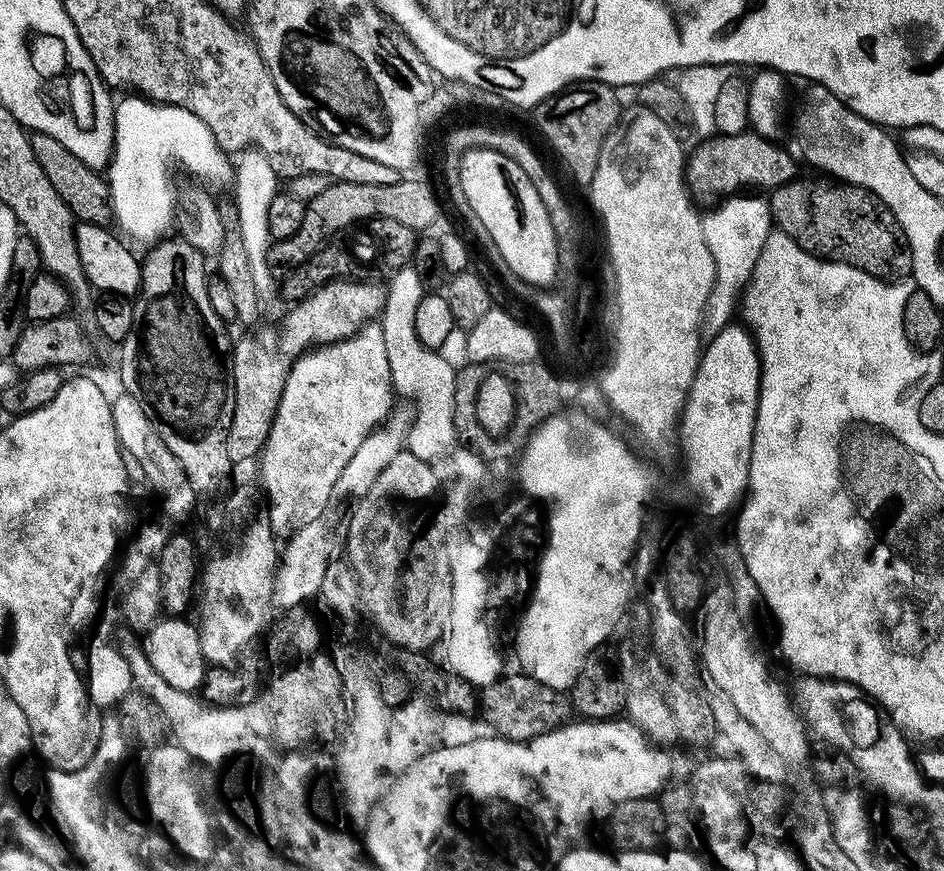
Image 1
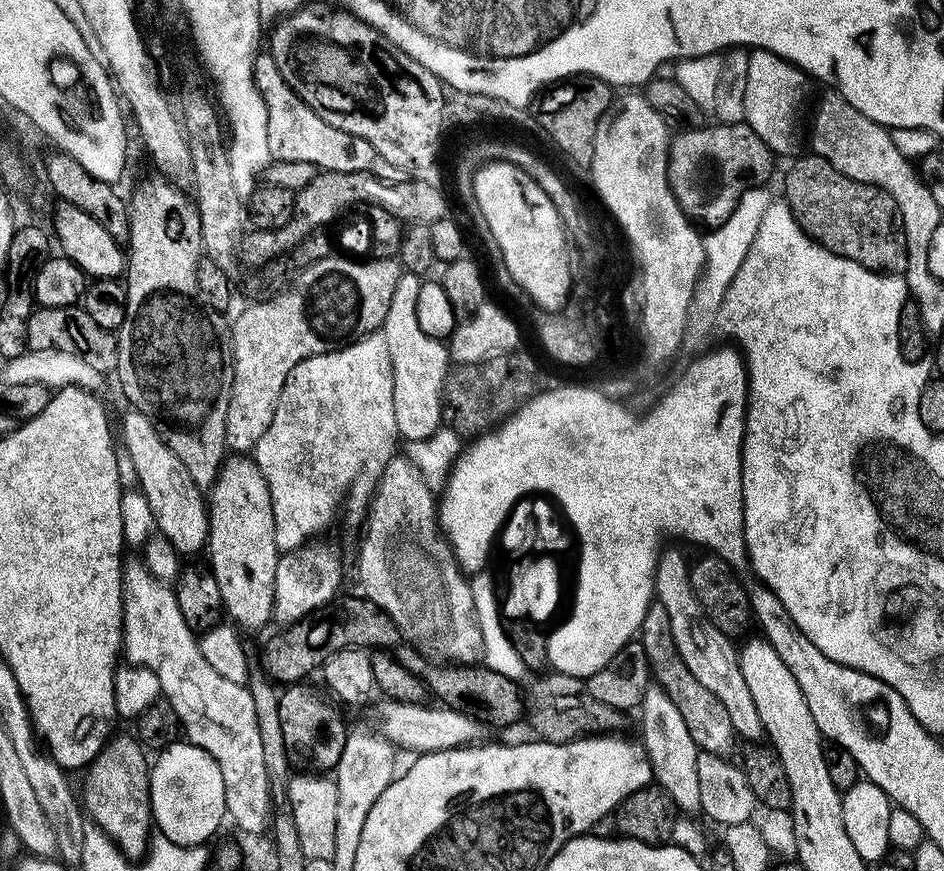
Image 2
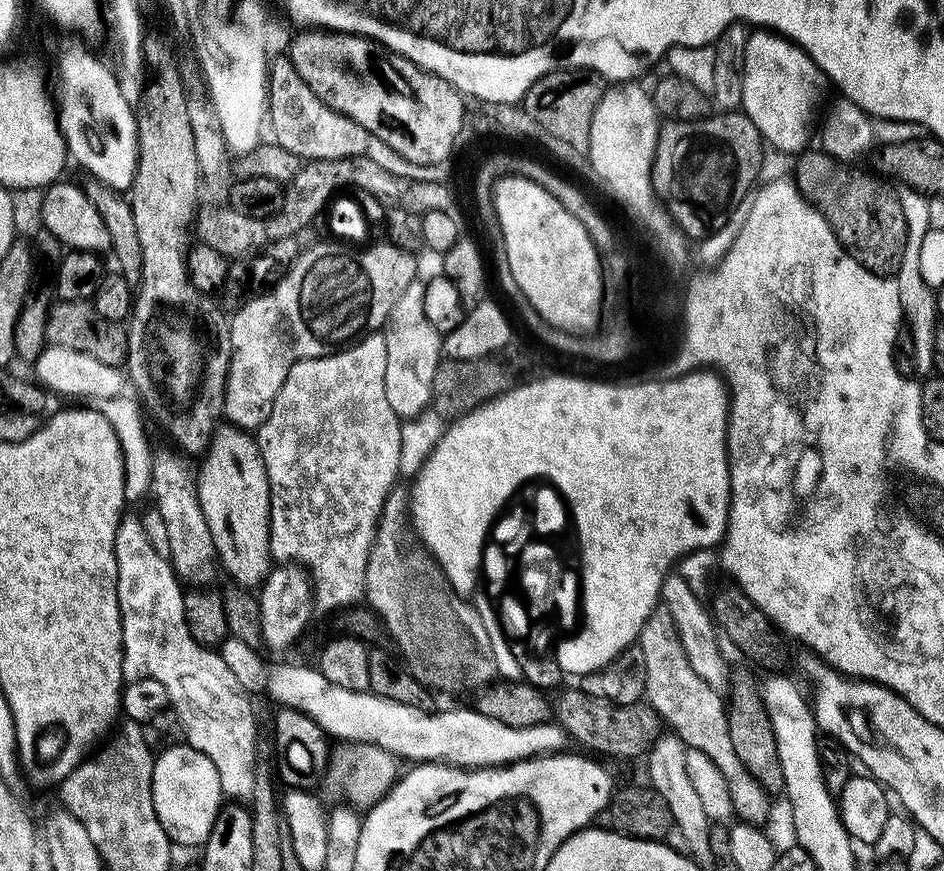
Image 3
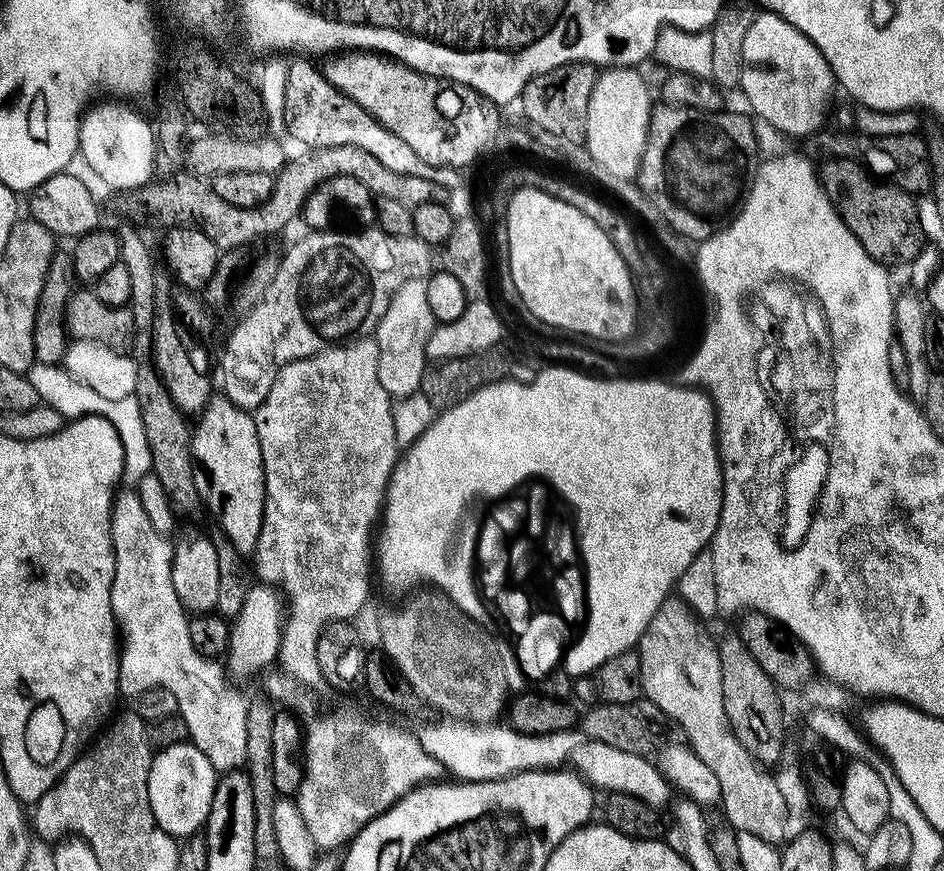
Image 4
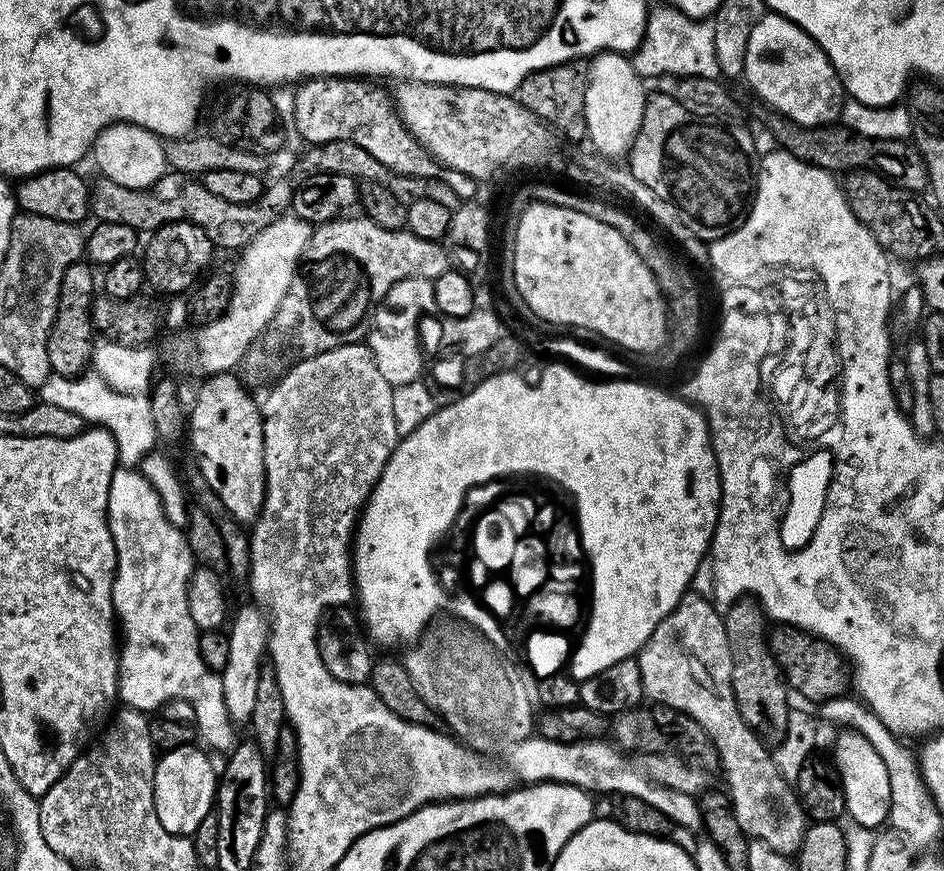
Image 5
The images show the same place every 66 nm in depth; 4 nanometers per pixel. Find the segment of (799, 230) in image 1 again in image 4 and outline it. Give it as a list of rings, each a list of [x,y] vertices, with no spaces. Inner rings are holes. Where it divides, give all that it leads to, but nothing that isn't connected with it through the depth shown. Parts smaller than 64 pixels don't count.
[[[828,158],[823,163],[819,165],[818,175],[824,193],[870,258],[885,266],[911,265],[922,247],[918,204],[916,200],[908,204],[913,195],[906,193],[900,196],[902,189],[892,192],[895,185],[881,182],[855,159]]]

